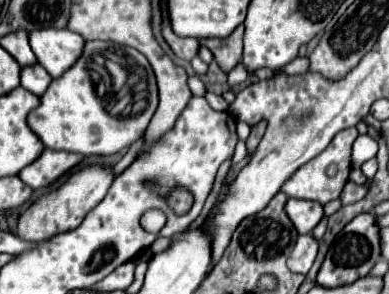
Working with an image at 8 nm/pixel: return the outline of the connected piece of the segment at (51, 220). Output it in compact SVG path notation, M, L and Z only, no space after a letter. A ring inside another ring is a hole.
M83 167L77 169L57 191L47 193L45 197L37 199L21 217L17 225L17 235L25 241L45 241L55 237L57 233L65 233L75 229L85 215L97 207L97 203L107 195L107 189L113 183L111 169L105 167Z

